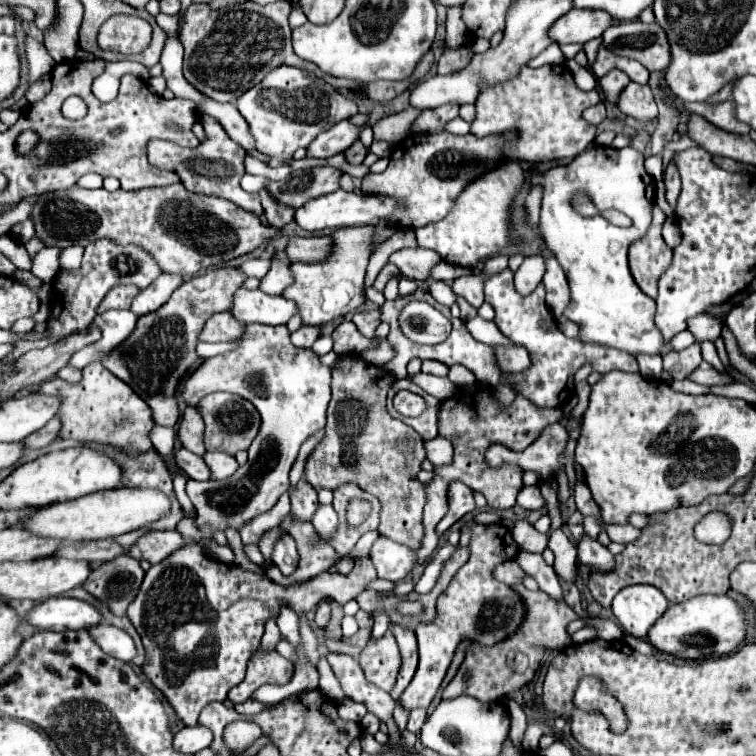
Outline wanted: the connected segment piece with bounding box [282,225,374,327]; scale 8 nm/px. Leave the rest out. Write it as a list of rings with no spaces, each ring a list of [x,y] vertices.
[[[342,227],[338,229],[334,237],[332,255],[326,263],[292,263],[292,273],[296,277],[296,283],[290,285],[282,295],[286,299],[294,299],[300,305],[300,317],[304,325],[320,327],[324,323],[330,323],[334,319],[346,317],[362,307],[364,303],[364,275],[366,265],[370,259],[370,245],[372,245],[372,233],[374,227]]]

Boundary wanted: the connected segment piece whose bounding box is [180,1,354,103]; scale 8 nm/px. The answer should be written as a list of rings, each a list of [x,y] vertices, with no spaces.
[[[246,1],[234,7],[224,7],[212,11],[208,5],[190,5],[184,13],[184,23],[180,29],[180,39],[186,49],[184,55],[184,77],[202,95],[220,101],[234,103],[242,93],[262,81],[262,77],[278,65],[292,65],[316,73],[326,83],[334,85],[342,93],[354,89],[352,81],[336,79],[322,73],[316,65],[300,59],[290,43],[288,17],[292,11],[290,1],[274,1],[260,5]]]

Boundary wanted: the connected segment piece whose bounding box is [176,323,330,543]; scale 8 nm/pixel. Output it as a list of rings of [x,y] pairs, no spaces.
[[[252,323],[242,335],[240,349],[206,359],[194,375],[190,375],[184,383],[182,397],[188,405],[196,405],[202,397],[216,391],[228,391],[248,399],[258,409],[262,425],[248,449],[248,461],[232,477],[204,483],[188,479],[186,493],[197,515],[196,519],[181,520],[176,530],[196,543],[214,539],[216,531],[226,531],[230,527],[240,531],[248,521],[276,505],[278,497],[288,489],[288,473],[302,443],[326,427],[330,367],[324,367],[314,351],[294,347],[284,325],[270,327]]]

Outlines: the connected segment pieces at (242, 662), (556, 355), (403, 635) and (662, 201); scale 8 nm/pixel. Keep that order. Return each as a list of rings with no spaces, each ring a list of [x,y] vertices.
[[[188,541],[168,559],[148,569],[148,575],[144,577],[136,599],[128,605],[128,617],[140,633],[146,649],[146,663],[142,671],[166,695],[184,725],[196,725],[204,705],[208,705],[210,701],[226,701],[228,691],[244,679],[246,663],[260,645],[266,619],[276,617],[282,603],[290,605],[296,613],[310,611],[324,597],[330,597],[336,603],[344,605],[350,599],[356,599],[372,583],[372,579],[376,579],[376,569],[372,567],[370,559],[356,559],[350,575],[324,573],[302,585],[280,587],[268,577],[242,571],[232,563],[206,559],[202,549],[194,541]]]
[[[506,269],[506,271],[486,279],[484,293],[486,293],[486,301],[496,311],[494,323],[498,325],[498,329],[508,339],[512,339],[516,345],[526,347],[532,361],[534,361],[530,371],[524,371],[516,377],[518,393],[524,395],[526,399],[530,399],[534,405],[538,405],[538,407],[560,407],[562,403],[566,403],[575,391],[573,377],[576,371],[586,363],[594,365],[594,371],[598,371],[598,373],[608,373],[612,369],[620,369],[620,371],[626,371],[626,373],[638,373],[638,363],[628,353],[608,349],[608,347],[602,347],[602,345],[586,345],[586,343],[580,343],[578,339],[566,337],[558,329],[556,319],[550,315],[545,302],[546,291],[542,283],[538,285],[534,293],[522,297],[514,289],[512,271]]]
[[[390,625],[390,631],[394,633],[394,637],[398,641],[398,647],[400,647],[400,655],[402,655],[402,667],[400,667],[396,685],[390,691],[390,695],[394,695],[394,701],[398,701],[400,695],[402,695],[402,691],[410,685],[410,681],[412,681],[412,677],[416,673],[418,647],[416,635],[412,631],[406,631],[402,627],[392,627],[392,625]]]
[[[657,181],[655,184],[655,203],[657,205],[659,205],[659,207],[666,213],[666,215],[672,216],[673,215],[673,211],[670,208],[670,206],[668,205],[668,202],[666,201],[666,197],[665,197],[665,185],[664,182],[661,181]]]

